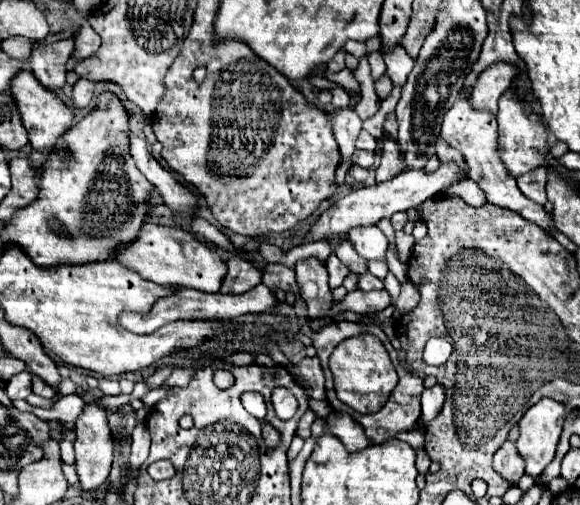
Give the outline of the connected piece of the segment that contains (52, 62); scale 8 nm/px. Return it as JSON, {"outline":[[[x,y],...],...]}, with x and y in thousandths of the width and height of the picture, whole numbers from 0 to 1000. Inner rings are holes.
{"outline":[[[128,77],[93,81],[72,97],[55,101],[52,137],[66,160],[83,176],[103,176],[114,156],[114,121],[128,101]]]}

